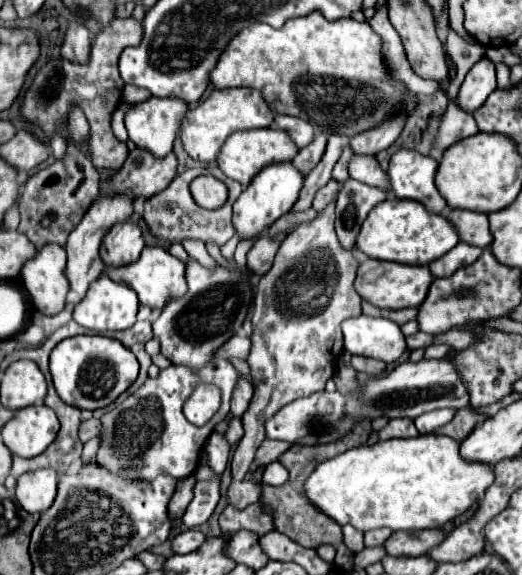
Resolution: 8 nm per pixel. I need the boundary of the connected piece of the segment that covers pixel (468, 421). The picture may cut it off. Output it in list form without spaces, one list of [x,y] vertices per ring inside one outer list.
[[[469,407],[467,409],[461,409],[453,417],[453,421],[447,423],[447,435],[453,437],[453,439],[457,439],[457,441],[463,441],[475,429],[475,425],[483,423],[485,419],[487,419],[487,415],[477,413],[473,409],[469,409]]]

